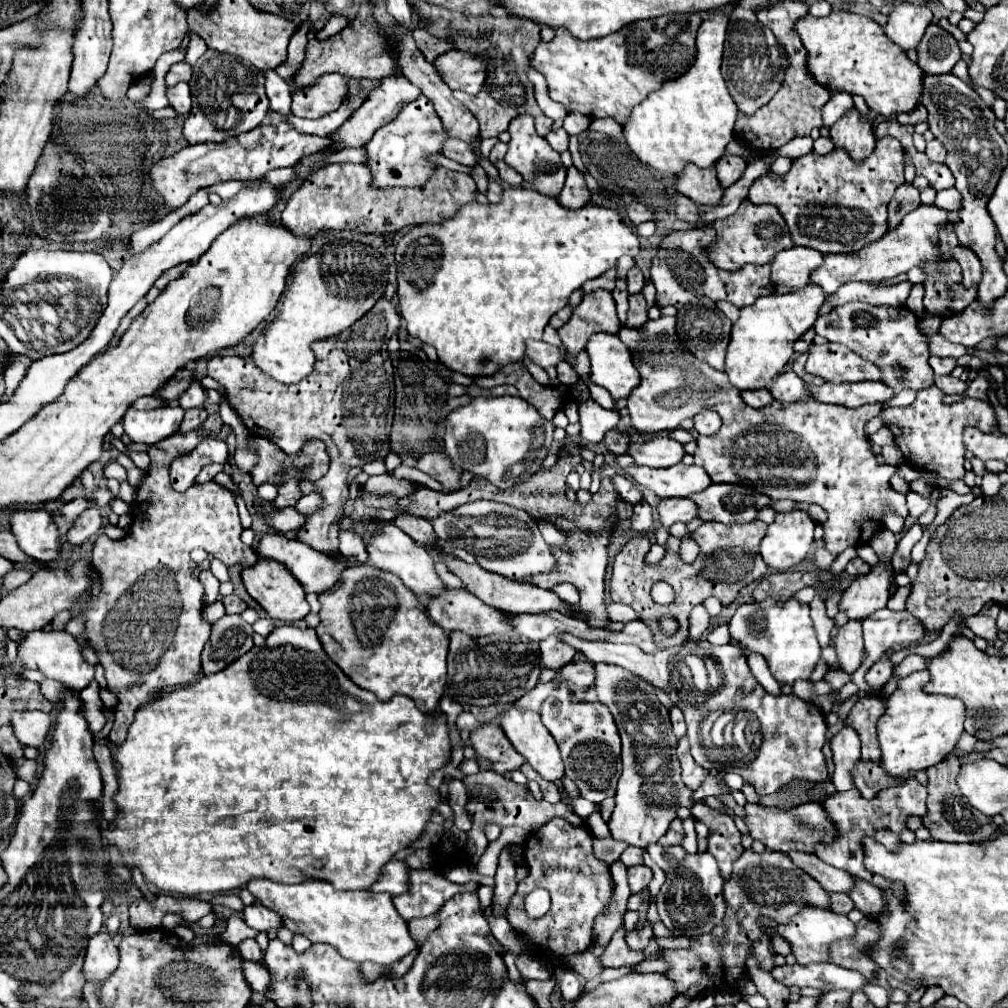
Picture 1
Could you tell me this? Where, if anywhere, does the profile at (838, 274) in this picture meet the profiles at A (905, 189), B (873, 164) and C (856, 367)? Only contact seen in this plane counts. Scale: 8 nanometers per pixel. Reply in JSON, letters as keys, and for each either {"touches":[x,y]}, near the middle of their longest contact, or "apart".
{"A":{"touches":[904,216]},"B":{"touches":[857,249]},"C":"apart"}

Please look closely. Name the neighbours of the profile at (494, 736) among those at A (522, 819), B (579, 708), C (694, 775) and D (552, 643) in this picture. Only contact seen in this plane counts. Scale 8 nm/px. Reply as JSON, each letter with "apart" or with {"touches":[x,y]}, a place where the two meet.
{"A":{"touches":[497,772]},"B":"apart","C":"apart","D":"apart"}

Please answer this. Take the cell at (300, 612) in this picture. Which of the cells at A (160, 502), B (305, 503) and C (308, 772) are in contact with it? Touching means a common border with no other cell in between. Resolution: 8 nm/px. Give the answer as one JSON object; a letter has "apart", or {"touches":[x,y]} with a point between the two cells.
{"A":{"touches":[253,565]},"B":"apart","C":{"touches":[288,622]}}

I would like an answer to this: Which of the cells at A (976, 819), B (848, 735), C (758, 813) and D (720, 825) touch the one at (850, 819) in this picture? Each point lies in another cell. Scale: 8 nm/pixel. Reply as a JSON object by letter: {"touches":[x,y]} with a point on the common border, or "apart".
{"A":{"touches":[925,803]},"B":{"touches":[843,790]},"C":{"touches":[834,825]},"D":"apart"}

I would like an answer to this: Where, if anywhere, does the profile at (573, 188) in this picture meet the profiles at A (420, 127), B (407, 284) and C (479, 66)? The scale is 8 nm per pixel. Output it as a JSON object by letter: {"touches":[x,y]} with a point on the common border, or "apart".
{"A":"apart","B":{"touches":[569,207]},"C":"apart"}

